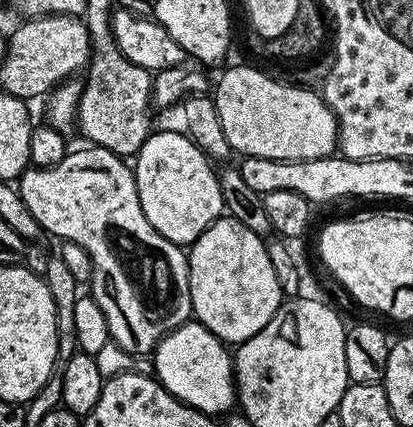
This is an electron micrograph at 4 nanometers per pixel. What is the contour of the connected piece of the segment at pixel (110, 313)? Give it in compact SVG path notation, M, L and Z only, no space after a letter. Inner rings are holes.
M88 145L87 150L72 149L61 164L47 170L28 168L18 179L17 189L21 200L33 212L33 220L48 235L63 242L72 242L85 250L91 261L89 296L105 312L105 324L109 326L111 341L125 352L147 356L158 346L159 341L178 326L192 321L191 293L189 292L188 255L184 247L173 244L145 220L141 212L141 200L137 196L135 171L127 166L120 155L100 146Z

